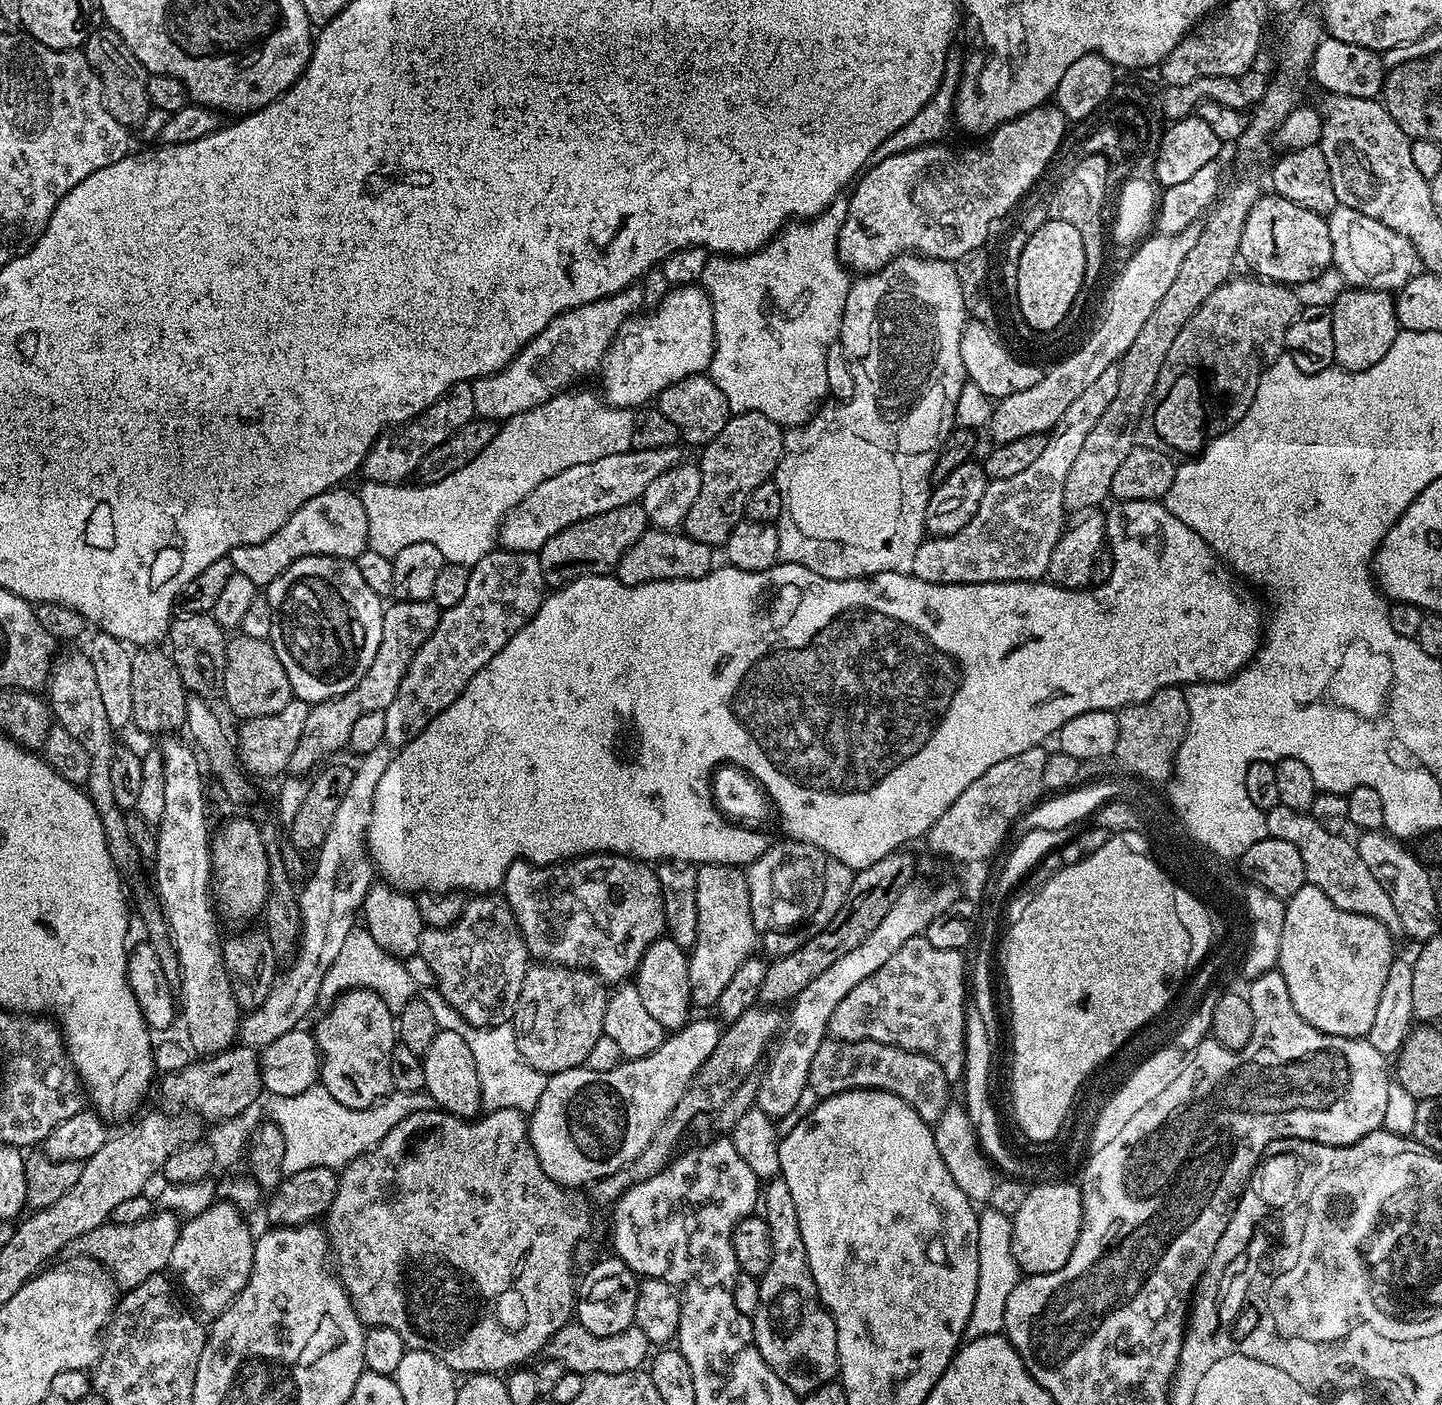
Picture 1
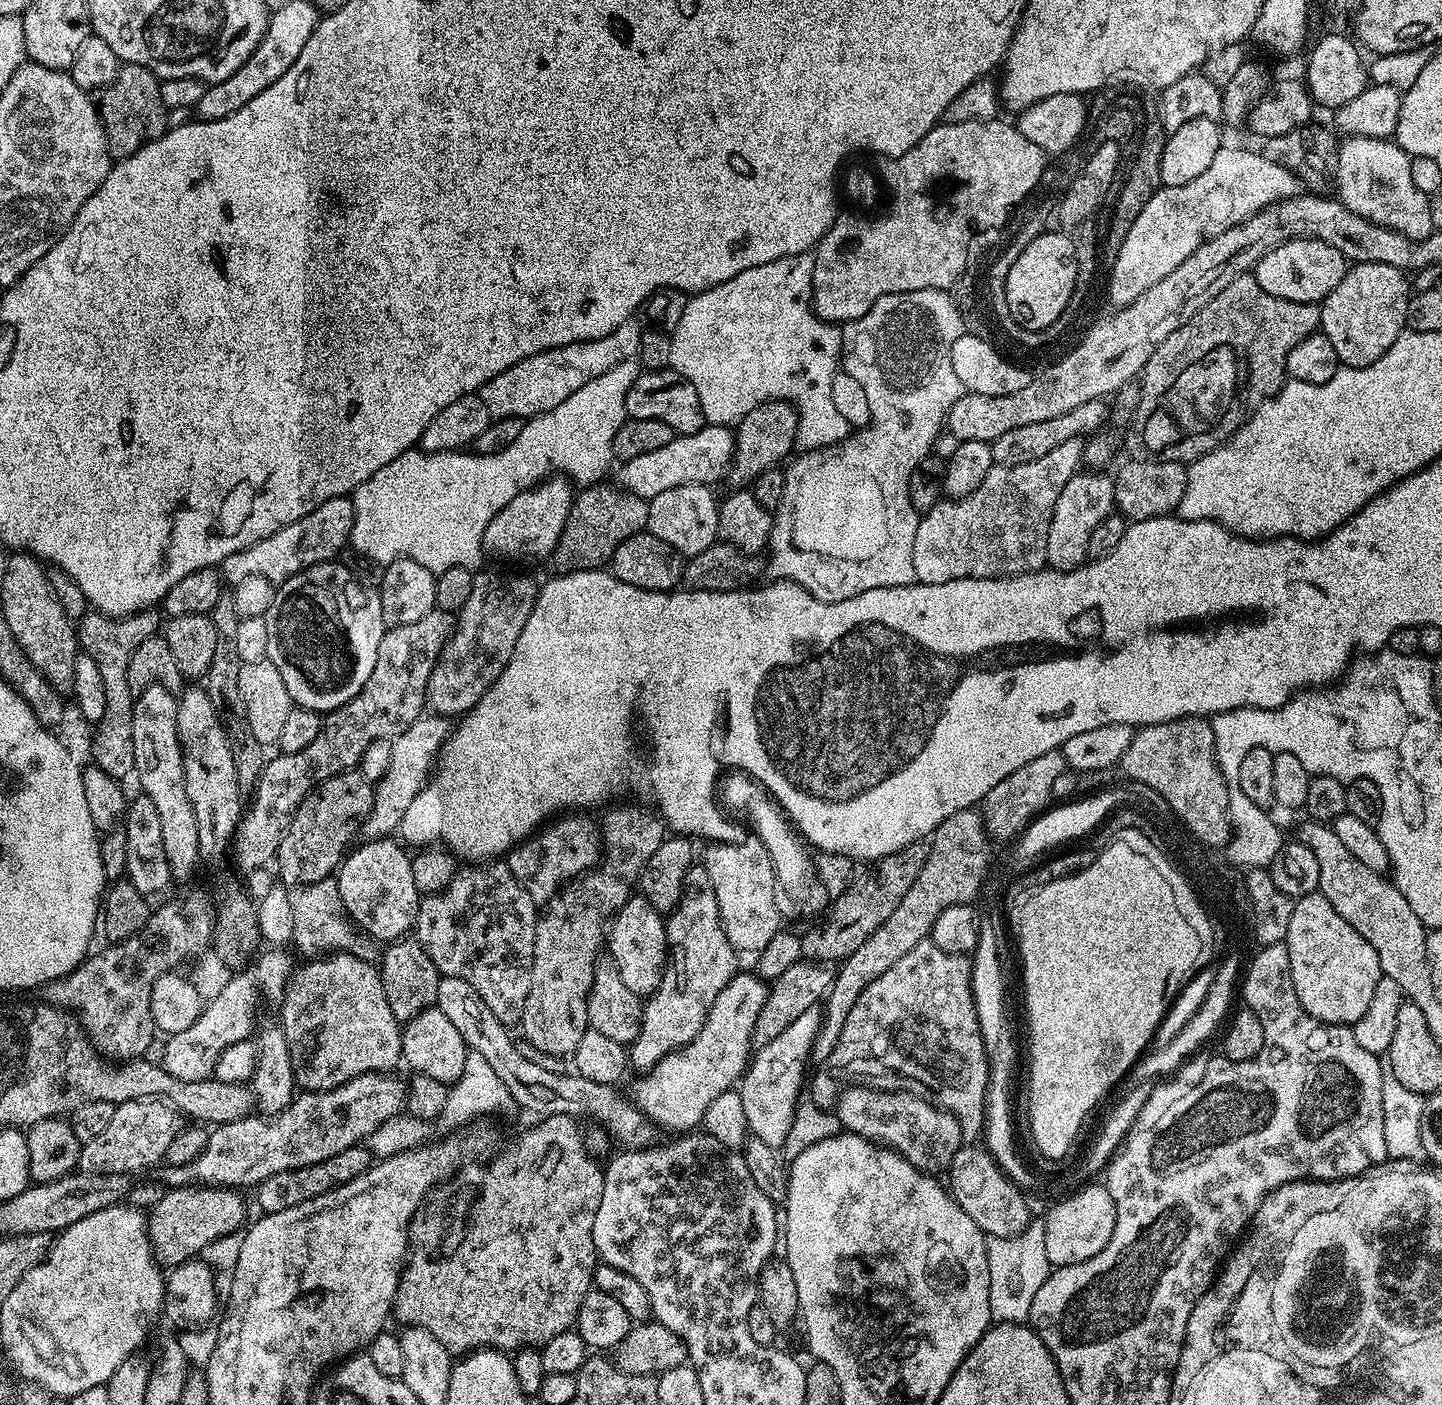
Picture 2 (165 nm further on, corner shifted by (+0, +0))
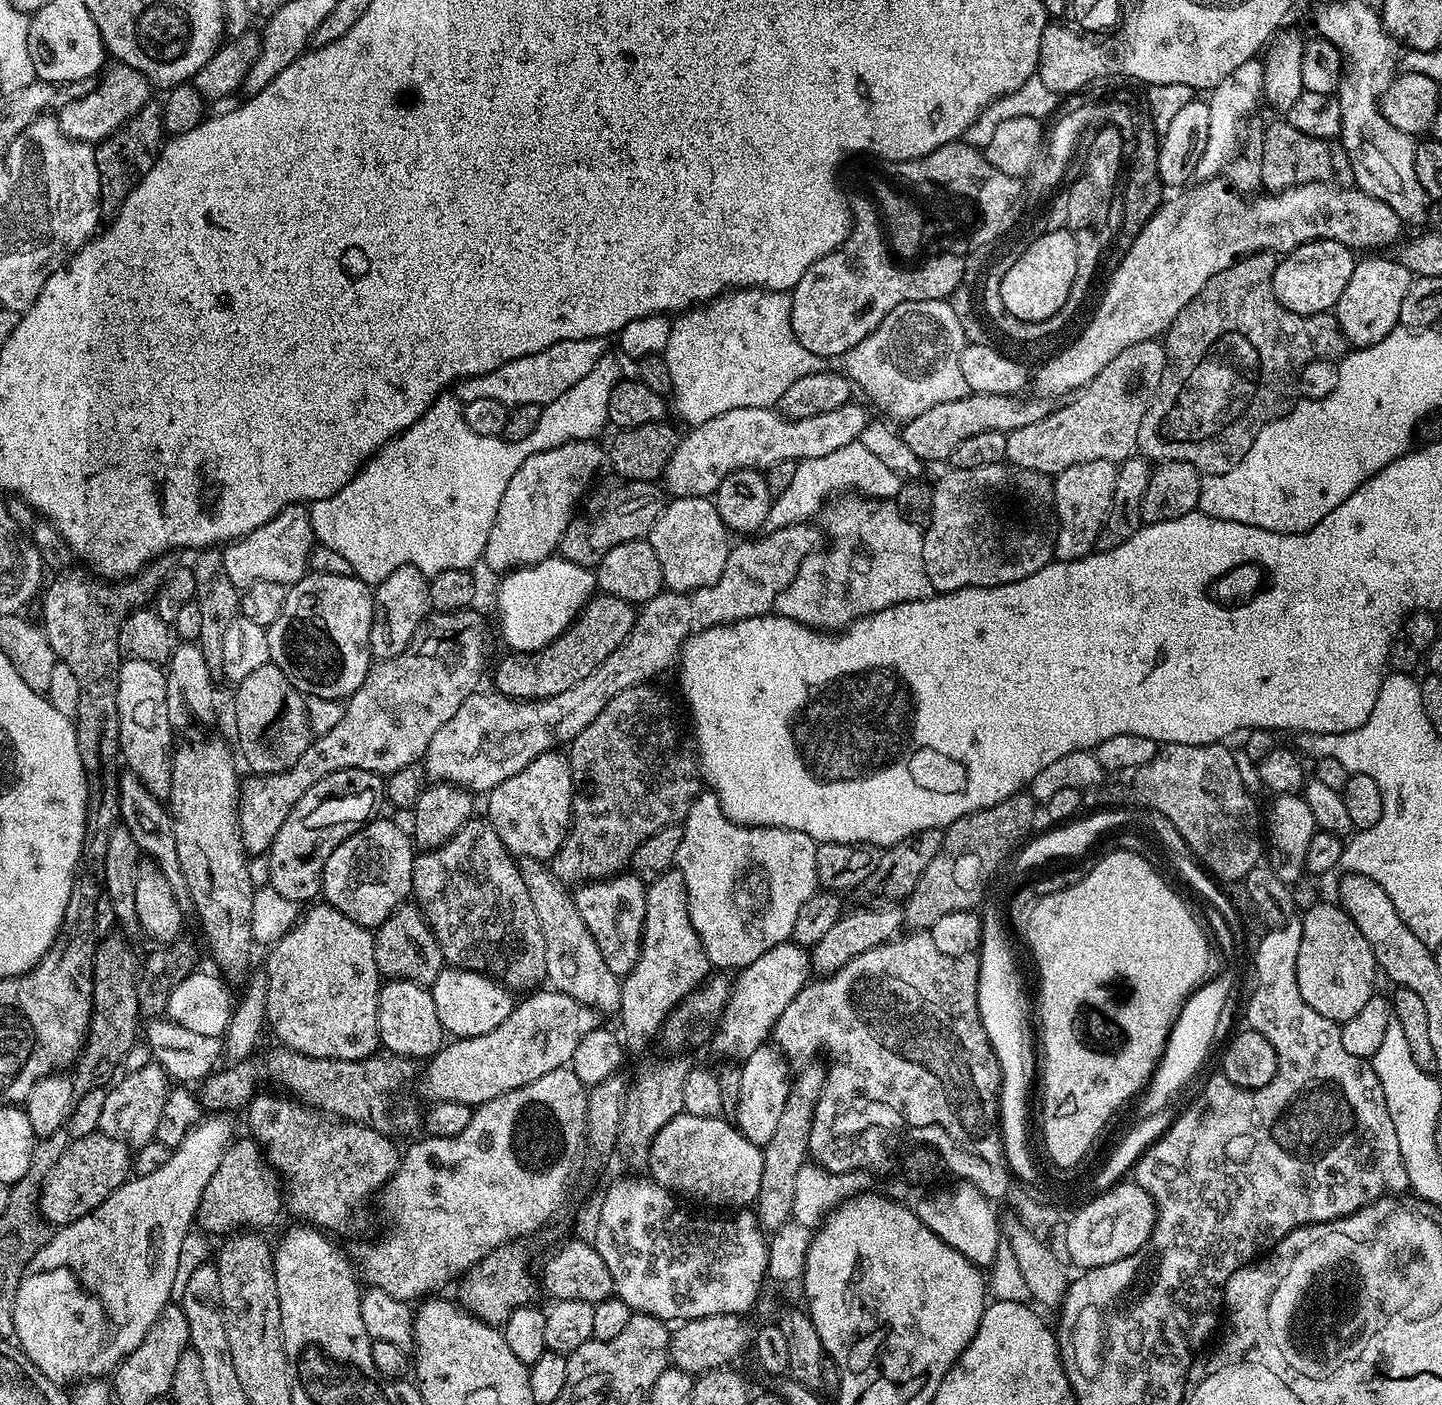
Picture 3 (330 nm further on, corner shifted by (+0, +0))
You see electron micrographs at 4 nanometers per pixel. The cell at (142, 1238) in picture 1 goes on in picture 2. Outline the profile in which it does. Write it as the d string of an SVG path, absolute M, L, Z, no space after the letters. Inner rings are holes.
M191 1186L184 1188L169 1188L147 1213L148 1241L152 1244L152 1257L156 1259L161 1269L171 1270L187 1264L189 1260L199 1257L203 1248L211 1246L215 1240L228 1236L231 1232L241 1231L240 1223L244 1220L244 1200L235 1187L203 1187Z

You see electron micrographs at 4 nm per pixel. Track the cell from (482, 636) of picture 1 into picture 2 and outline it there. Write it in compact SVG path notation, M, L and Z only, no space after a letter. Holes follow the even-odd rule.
M484 571L475 573L474 590L470 590L466 606L462 606L456 616L456 629L428 679L424 703L429 713L459 718L472 709L510 662L518 634L522 634L522 626L526 626L530 610L534 610L537 581L516 572Z

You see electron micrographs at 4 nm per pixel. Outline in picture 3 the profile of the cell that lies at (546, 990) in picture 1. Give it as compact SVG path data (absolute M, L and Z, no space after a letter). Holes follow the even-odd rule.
M648 682L635 684L633 688L622 690L622 694L614 694L614 698L610 698L610 702L606 702L602 714L598 714L598 718L594 718L594 722L590 722L590 726L586 726L586 730L582 730L582 734L578 734L571 742L567 758L568 764L572 767L572 782L570 785L570 791L572 791L572 825L569 826L568 837L561 842L556 857L550 860L552 873L558 879L563 880L565 885L579 886L585 882L607 880L609 876L621 875L631 865L634 850L638 850L638 846L642 842L646 842L646 838L658 834L658 830L684 821L688 817L690 806L702 791L702 773L698 756L690 743L689 737L688 740L684 737L684 724L680 721L680 716L676 713L671 698L663 696L658 689L651 688L652 686Z

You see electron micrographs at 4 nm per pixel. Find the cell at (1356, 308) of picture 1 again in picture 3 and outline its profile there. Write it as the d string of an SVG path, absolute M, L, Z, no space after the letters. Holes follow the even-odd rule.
M1357 259L1354 274L1350 274L1350 282L1346 282L1346 290L1342 290L1342 298L1338 298L1334 309L1344 339L1353 349L1374 346L1374 342L1382 342L1390 330L1398 327L1402 298L1413 278L1414 273L1399 259Z

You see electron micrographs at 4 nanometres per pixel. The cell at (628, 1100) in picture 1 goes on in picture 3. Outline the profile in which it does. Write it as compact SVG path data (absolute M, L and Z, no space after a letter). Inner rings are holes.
M785 942L774 946L774 950L766 950L762 958L754 958L754 962L745 964L739 969L732 985L732 993L726 1002L726 1010L718 1021L718 1027L710 1036L710 1048L713 1048L725 1061L743 1062L754 1050L765 1047L766 1041L773 1035L773 1028L778 1018L790 1005L791 1000L801 992L810 980L810 952L807 947L795 942Z

